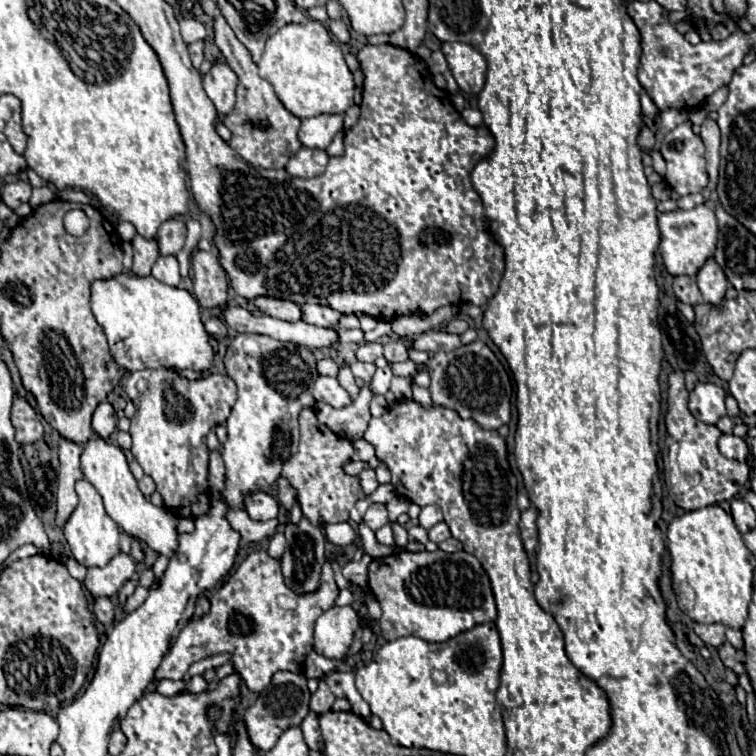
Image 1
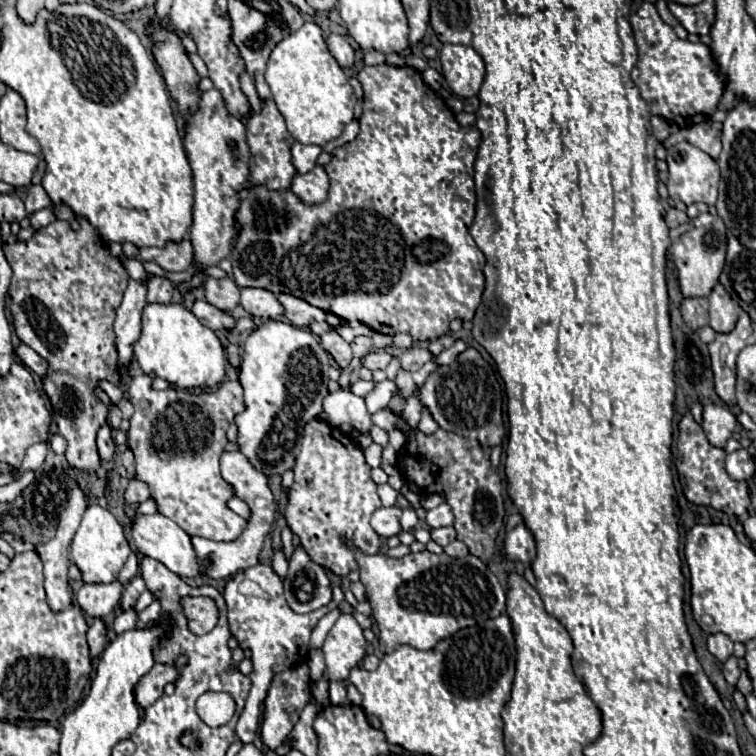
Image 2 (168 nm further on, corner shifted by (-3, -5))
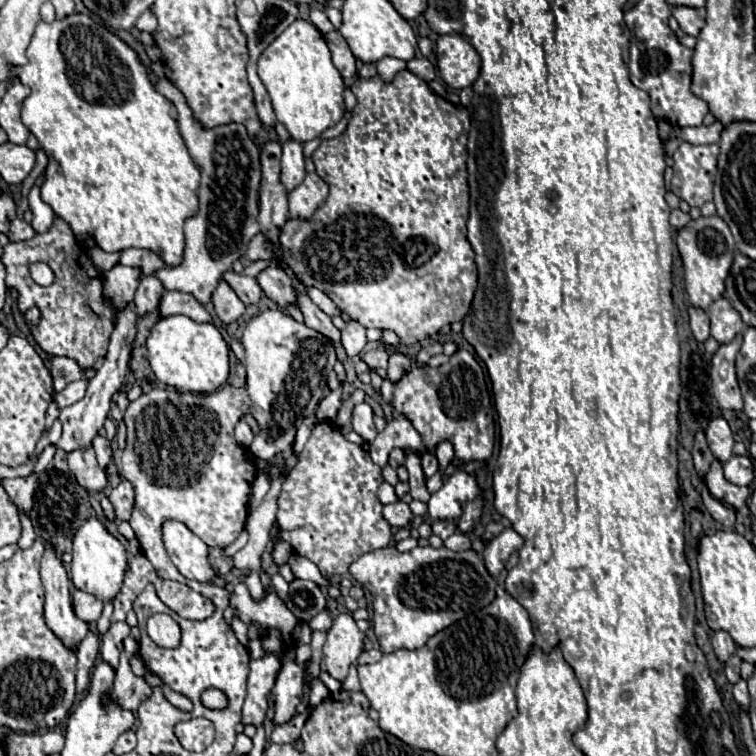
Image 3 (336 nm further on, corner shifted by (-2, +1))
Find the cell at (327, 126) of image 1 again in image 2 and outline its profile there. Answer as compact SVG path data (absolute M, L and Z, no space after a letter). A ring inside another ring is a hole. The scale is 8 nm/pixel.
M294 143L292 145L292 163L298 173L306 173L314 169L318 155L322 153L320 145L304 145L304 143Z

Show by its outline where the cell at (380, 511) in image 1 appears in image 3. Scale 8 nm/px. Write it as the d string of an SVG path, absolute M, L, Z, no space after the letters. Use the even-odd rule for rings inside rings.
M397 501L397 503L383 507L383 517L389 521L391 527L399 529L399 527L409 527L413 513L405 501Z

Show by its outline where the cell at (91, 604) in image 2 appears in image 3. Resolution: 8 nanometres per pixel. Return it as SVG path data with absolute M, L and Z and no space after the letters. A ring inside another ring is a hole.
M73 591L73 613L81 621L95 623L101 617L101 611L103 611L103 603L99 603L99 599L83 591Z

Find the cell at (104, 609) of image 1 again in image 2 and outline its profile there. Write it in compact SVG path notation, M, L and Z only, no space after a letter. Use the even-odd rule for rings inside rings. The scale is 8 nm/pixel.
M94 619L92 627L88 629L88 645L90 645L90 653L92 657L100 655L104 651L104 645L106 645L106 625L102 619Z

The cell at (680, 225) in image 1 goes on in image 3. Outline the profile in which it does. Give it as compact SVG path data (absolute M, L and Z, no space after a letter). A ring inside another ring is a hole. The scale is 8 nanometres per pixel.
M717 215L709 219L701 217L697 221L691 221L685 229L679 231L677 247L685 267L685 289L689 293L689 299L695 307L701 307L707 311L713 301L725 295L725 279L729 275L729 269L733 265L733 257L737 251L733 235L727 223L723 223L723 219L719 219Z

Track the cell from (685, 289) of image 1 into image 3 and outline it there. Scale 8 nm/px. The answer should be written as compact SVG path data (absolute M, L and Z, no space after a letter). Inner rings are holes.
M689 307L691 317L691 331L699 343L705 343L709 337L709 315L699 307Z

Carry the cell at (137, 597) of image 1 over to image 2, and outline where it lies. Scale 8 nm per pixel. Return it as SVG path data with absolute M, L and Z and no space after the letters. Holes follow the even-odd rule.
M126 609L122 611L116 619L114 619L114 631L122 633L124 629L134 629L138 623L138 613L134 609Z

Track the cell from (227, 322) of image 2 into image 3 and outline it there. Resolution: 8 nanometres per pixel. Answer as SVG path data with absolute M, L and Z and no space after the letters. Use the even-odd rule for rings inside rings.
M163 291L161 303L159 303L159 317L171 317L171 315L187 315L197 323L211 321L211 315L205 311L201 303L197 303L193 295L181 293L181 291Z

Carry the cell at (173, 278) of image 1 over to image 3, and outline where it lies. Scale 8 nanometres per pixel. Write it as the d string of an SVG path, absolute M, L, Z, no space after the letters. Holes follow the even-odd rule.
M155 275L147 277L147 279L141 279L139 281L139 287L135 291L135 313L139 317L145 317L149 313L153 313L159 305L159 299L161 299L161 293L163 293L163 285L159 283L159 279Z

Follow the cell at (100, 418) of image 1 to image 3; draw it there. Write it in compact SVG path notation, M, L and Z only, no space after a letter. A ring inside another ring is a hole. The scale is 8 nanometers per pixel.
M97 435L95 443L93 443L93 449L95 449L95 455L97 455L99 467L105 469L111 463L111 445L109 445L109 439Z

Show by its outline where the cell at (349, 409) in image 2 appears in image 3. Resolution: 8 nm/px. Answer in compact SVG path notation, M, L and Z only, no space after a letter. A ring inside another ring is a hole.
M359 403L353 409L353 429L367 441L371 443L377 437L377 429L373 425L373 411L367 403Z

